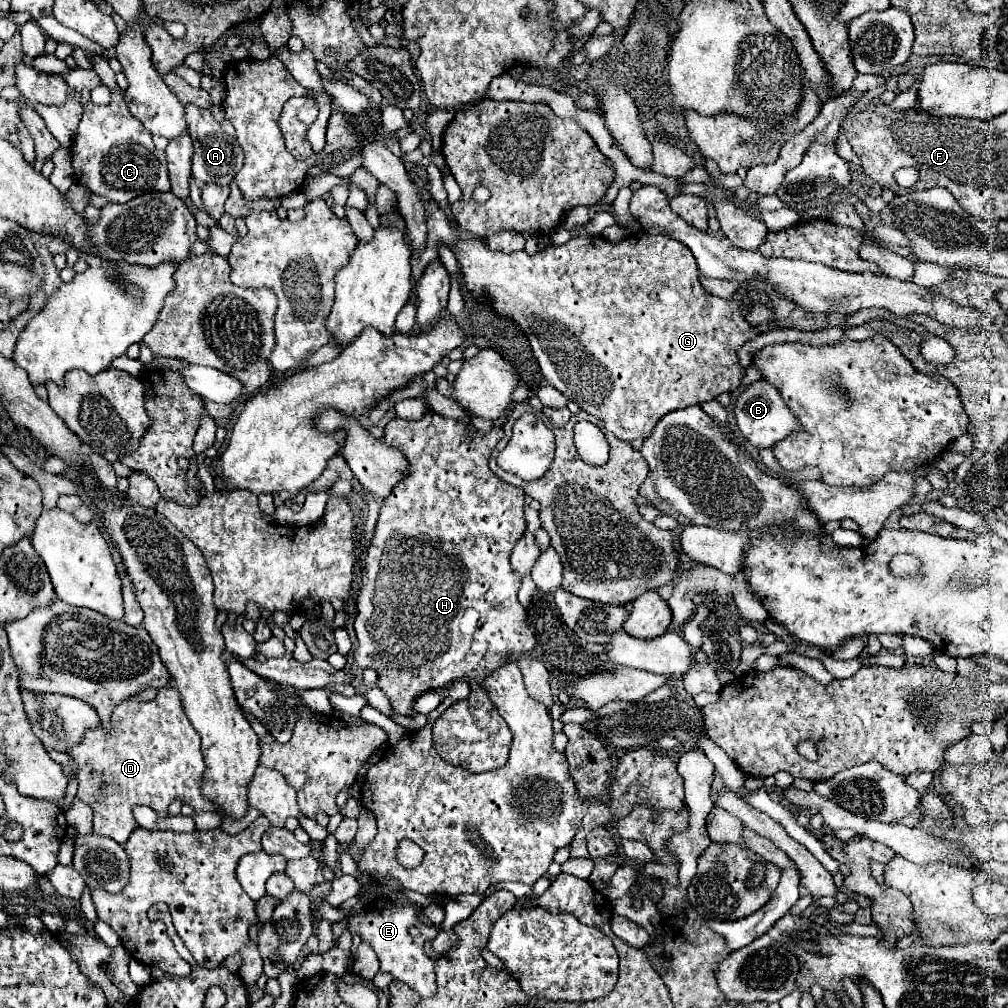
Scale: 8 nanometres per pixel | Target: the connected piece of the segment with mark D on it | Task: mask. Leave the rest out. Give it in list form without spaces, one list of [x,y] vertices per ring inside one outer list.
[[[175,688],[159,690],[151,702],[127,698],[111,714],[111,732],[105,736],[103,728],[89,730],[83,742],[69,750],[69,756],[77,764],[77,796],[93,808],[93,834],[97,836],[125,844],[137,828],[131,814],[135,804],[147,804],[159,814],[167,814],[169,802],[181,798],[181,802],[193,806],[197,812],[213,810],[213,804],[199,792],[205,770],[199,734],[185,718],[181,694]]]

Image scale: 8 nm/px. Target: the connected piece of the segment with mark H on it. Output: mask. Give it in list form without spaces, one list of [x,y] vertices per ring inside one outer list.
[[[425,412],[425,416],[421,420],[401,420],[401,418],[393,418],[387,426],[385,426],[385,436],[383,440],[395,448],[399,448],[405,458],[407,458],[407,472],[405,478],[391,490],[391,494],[383,500],[381,504],[381,514],[375,526],[375,534],[371,540],[371,546],[367,550],[367,558],[363,562],[363,584],[357,596],[357,618],[355,618],[355,632],[357,632],[357,648],[353,652],[355,664],[365,670],[365,668],[373,668],[377,672],[377,686],[389,696],[391,706],[397,714],[401,716],[413,716],[413,698],[421,696],[423,692],[429,690],[439,690],[443,686],[447,686],[449,682],[461,680],[465,678],[471,684],[471,690],[475,694],[483,694],[485,692],[485,678],[501,668],[509,658],[513,656],[521,656],[525,652],[529,652],[535,646],[535,636],[531,630],[527,630],[527,612],[523,610],[523,606],[517,602],[517,590],[521,586],[521,578],[513,574],[513,568],[509,564],[509,556],[513,546],[517,544],[517,540],[525,534],[525,516],[523,516],[523,498],[525,498],[525,490],[523,488],[515,488],[509,486],[507,482],[503,482],[501,478],[497,478],[491,470],[489,470],[489,458],[493,448],[497,446],[497,442],[503,438],[503,430],[501,428],[493,428],[489,434],[477,434],[471,442],[467,440],[467,424],[451,420],[451,418],[443,418],[435,412]]]

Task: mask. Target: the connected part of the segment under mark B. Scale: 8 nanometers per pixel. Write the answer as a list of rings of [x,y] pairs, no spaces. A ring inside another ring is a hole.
[[[763,380],[749,384],[747,390],[741,392],[741,396],[735,402],[735,420],[737,420],[737,426],[743,434],[743,438],[759,450],[771,448],[775,442],[783,440],[785,436],[789,436],[791,432],[801,428],[799,422],[795,420],[795,416],[789,414],[789,408],[781,402],[779,392]]]

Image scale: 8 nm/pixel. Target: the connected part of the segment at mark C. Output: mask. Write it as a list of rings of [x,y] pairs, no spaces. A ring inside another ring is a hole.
[[[111,88],[111,102],[109,104],[93,104],[91,100],[85,106],[83,118],[79,122],[79,130],[75,142],[71,146],[71,162],[73,172],[79,182],[83,182],[93,194],[101,194],[115,204],[125,204],[143,192],[169,192],[169,174],[167,174],[167,160],[165,152],[157,150],[153,144],[151,134],[143,128],[143,124],[133,118],[125,106],[125,90]]]

